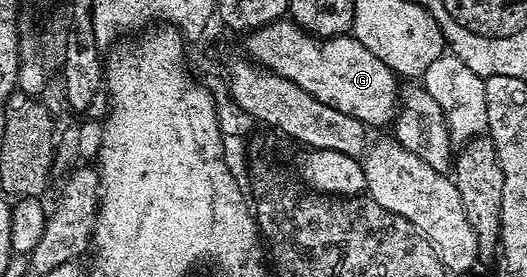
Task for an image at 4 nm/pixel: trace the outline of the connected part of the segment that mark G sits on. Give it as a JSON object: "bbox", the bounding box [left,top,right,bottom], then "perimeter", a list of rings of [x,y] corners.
{"bbox":[246,18,398,129],"perimeter":[[[281,18],[261,28],[253,28],[247,33],[246,40],[247,55],[255,63],[302,86],[302,90],[318,98],[318,102],[326,102],[326,106],[334,106],[334,110],[342,110],[342,114],[350,114],[350,118],[358,118],[373,129],[380,128],[383,124],[391,125],[395,120],[398,111],[398,77],[390,70],[390,66],[386,66],[386,62],[382,62],[382,58],[370,54],[370,50],[366,50],[366,46],[362,46],[362,42],[358,42],[355,36],[345,34],[317,38],[311,32],[305,32],[295,20]]]}

